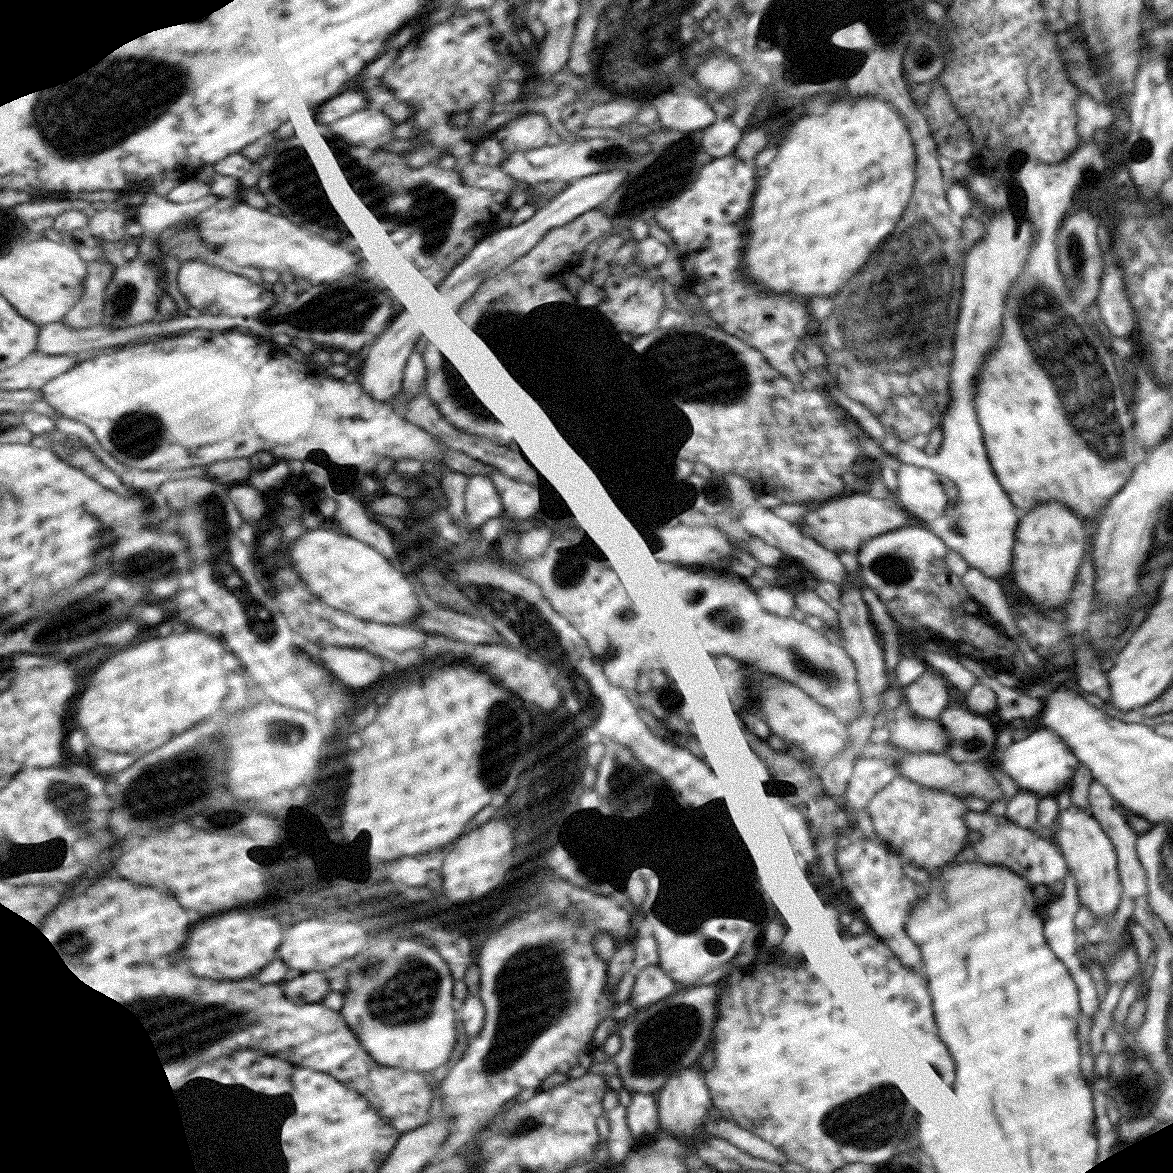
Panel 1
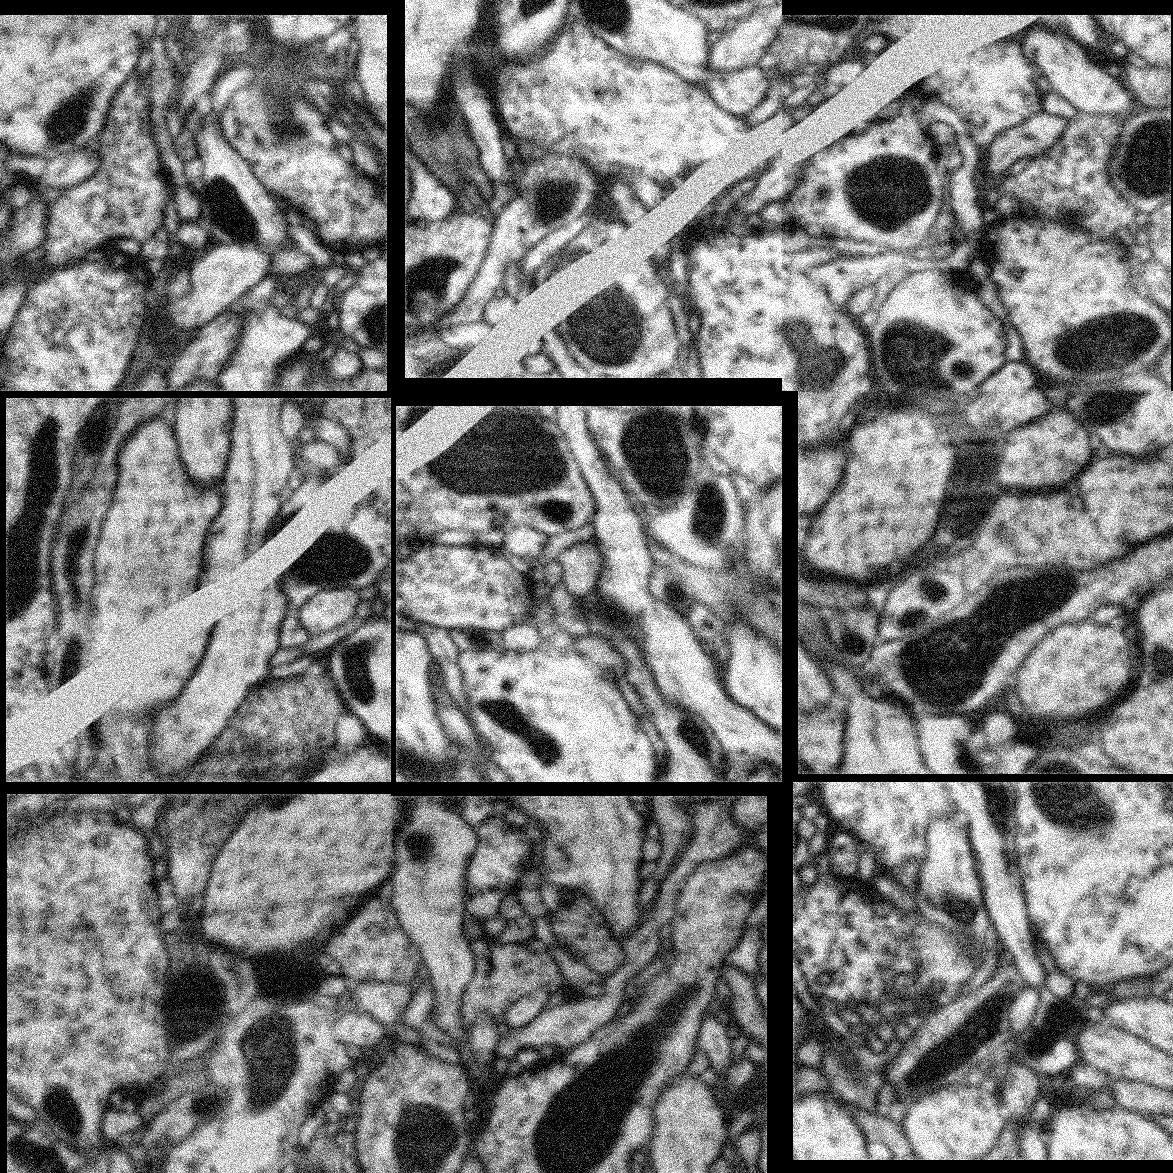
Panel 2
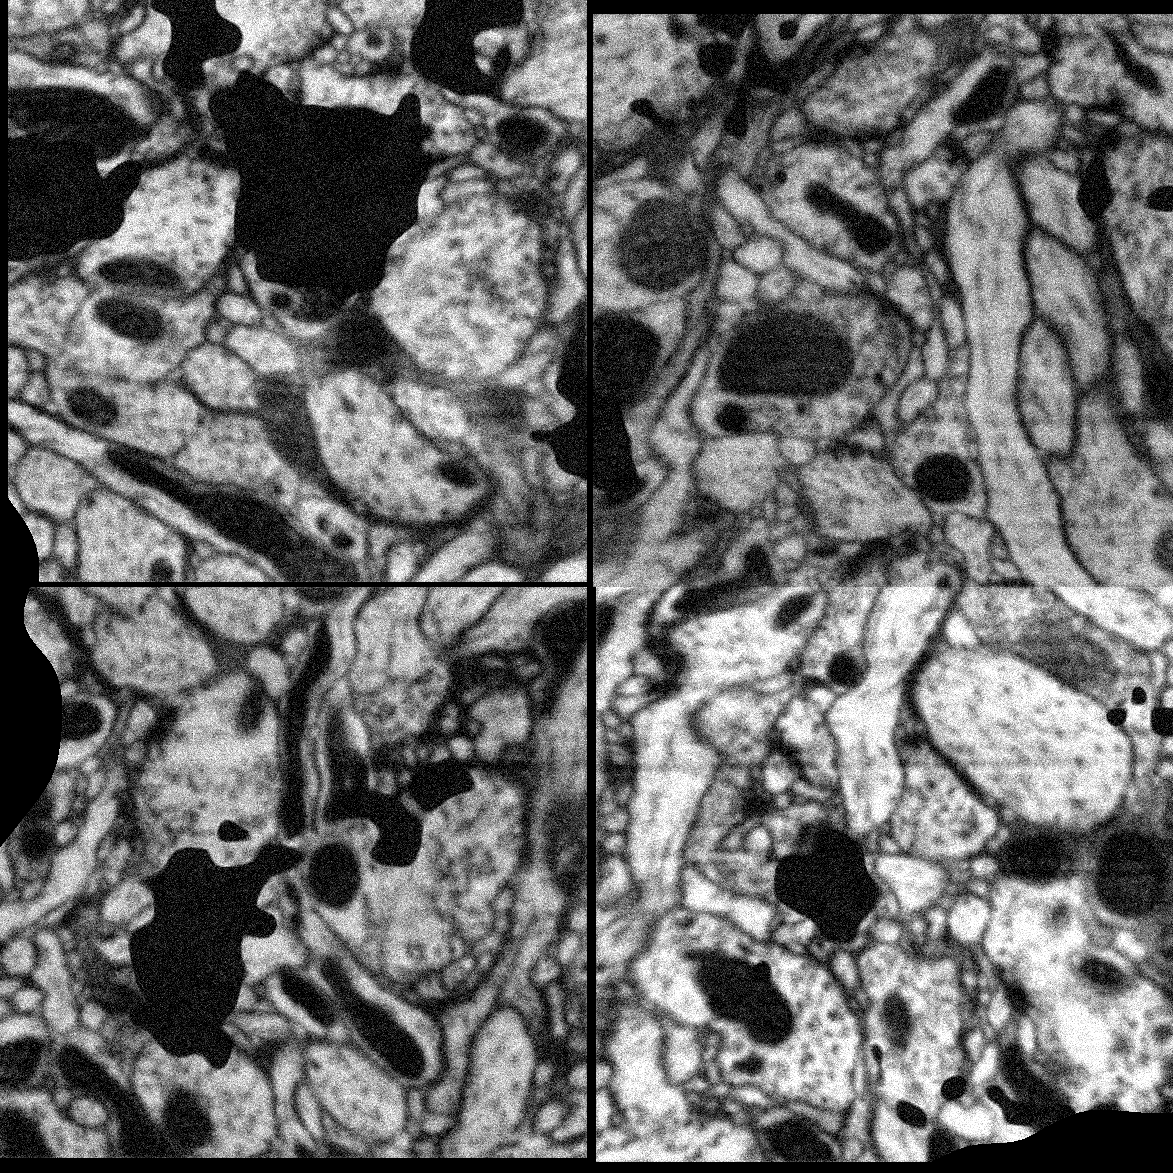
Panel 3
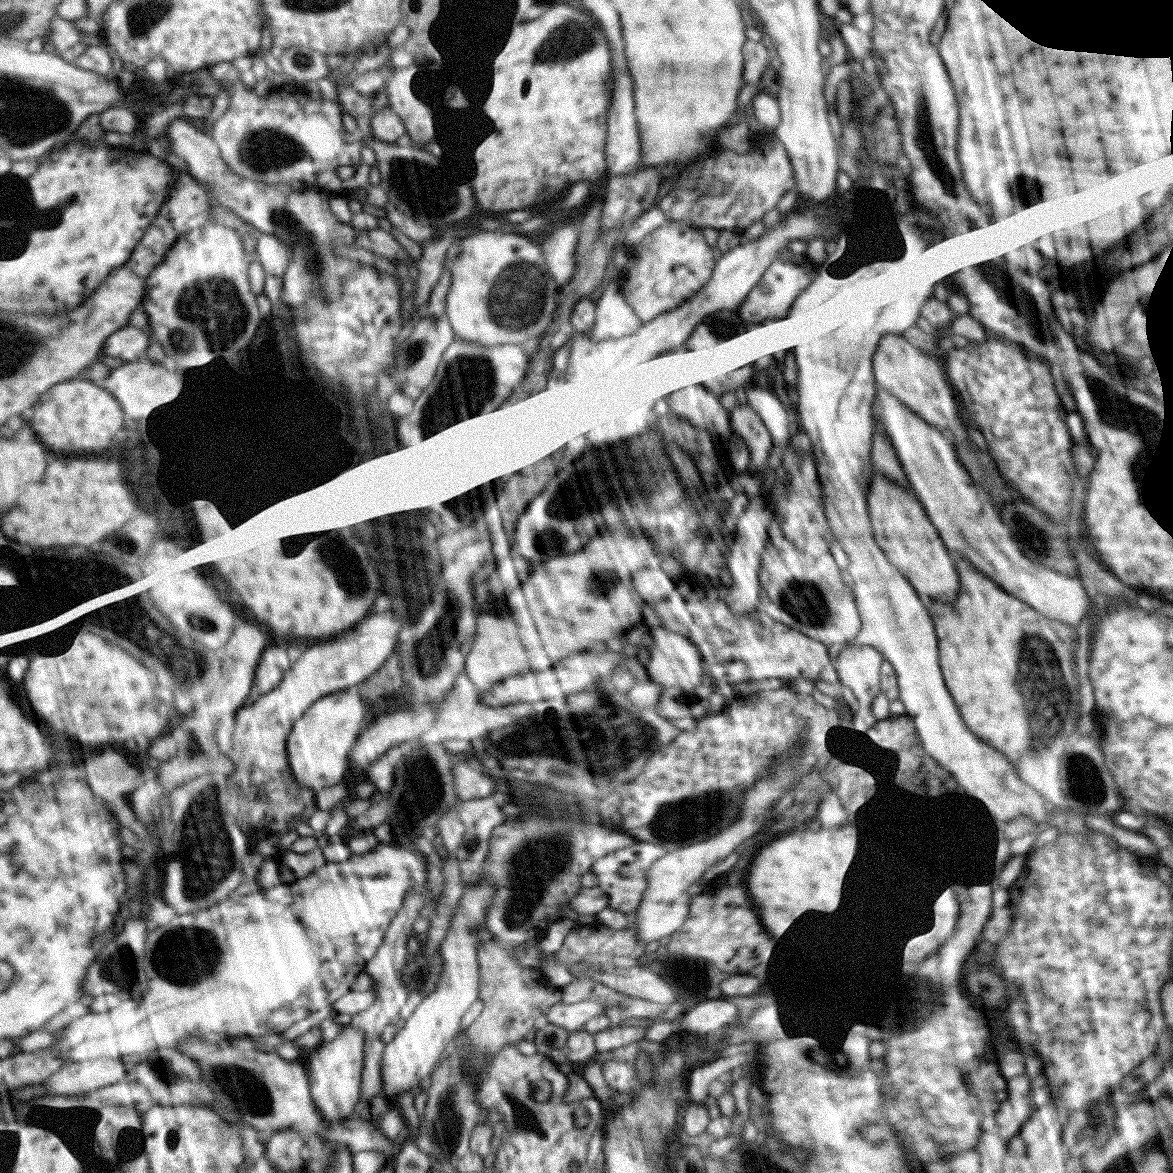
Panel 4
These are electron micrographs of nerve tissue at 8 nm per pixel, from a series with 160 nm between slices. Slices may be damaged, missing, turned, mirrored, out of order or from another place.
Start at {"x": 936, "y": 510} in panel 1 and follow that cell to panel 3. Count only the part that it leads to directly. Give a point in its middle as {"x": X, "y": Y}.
{"x": 970, "y": 536}

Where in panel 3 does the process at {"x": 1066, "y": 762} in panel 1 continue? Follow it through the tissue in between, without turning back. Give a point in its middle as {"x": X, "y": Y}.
{"x": 939, "y": 178}

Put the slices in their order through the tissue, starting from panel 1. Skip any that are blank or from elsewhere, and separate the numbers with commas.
1, 4, 3, 2

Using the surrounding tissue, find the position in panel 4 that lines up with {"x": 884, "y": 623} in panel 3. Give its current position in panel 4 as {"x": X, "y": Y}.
{"x": 745, "y": 788}

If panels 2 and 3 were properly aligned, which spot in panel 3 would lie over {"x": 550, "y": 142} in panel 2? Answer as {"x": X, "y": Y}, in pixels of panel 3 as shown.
{"x": 667, "y": 84}

